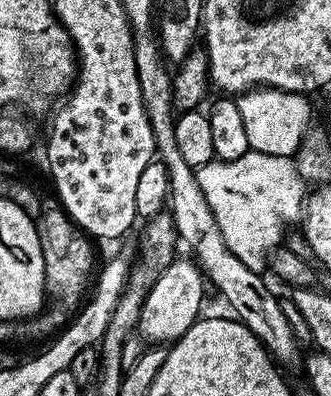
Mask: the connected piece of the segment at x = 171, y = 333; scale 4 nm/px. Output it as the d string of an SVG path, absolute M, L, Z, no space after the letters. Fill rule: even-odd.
M174 259L166 268L158 273L154 284L146 294L146 301L140 310L140 322L137 335L150 346L170 346L180 339L191 326L203 315L202 299L208 290L204 273L193 259Z

